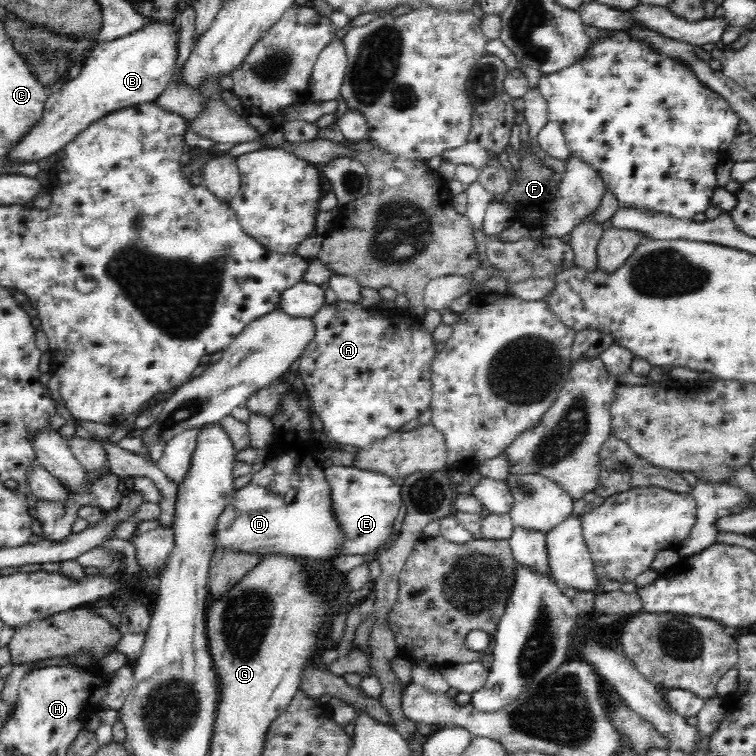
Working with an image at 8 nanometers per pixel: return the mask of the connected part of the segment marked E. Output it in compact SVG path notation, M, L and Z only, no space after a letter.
M334 465L323 471L332 492L333 514L345 535L344 544L336 554L368 554L377 550L390 536L394 519L400 512L399 485L392 477L368 469Z

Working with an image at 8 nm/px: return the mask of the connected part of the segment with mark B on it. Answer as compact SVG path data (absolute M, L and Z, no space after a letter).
M174 20L172 23L146 22L132 34L101 41L85 58L80 75L70 78L68 84L49 95L41 119L2 159L12 164L40 163L51 154L59 154L65 144L108 113L154 101L164 92L177 69L178 37L179 25Z

